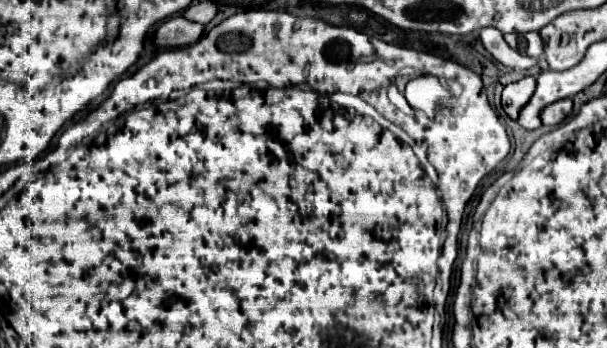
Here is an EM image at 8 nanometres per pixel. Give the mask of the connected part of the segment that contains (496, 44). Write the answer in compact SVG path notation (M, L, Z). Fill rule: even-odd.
M486 28L480 32L480 38L482 38L482 44L484 48L504 66L508 68L514 68L514 70L528 70L532 66L536 66L536 58L530 58L530 56L522 56L518 54L516 50L512 50L506 40L502 38L502 34L494 28Z

